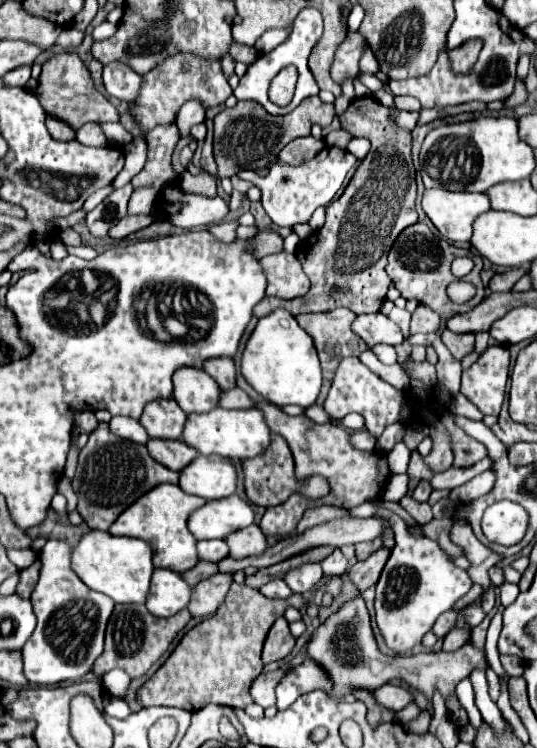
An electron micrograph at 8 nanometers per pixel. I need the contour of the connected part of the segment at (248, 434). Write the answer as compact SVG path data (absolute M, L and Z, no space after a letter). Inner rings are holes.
M215 408L215 412L205 412L203 416L189 416L183 430L183 440L203 456L219 454L231 460L245 460L259 456L271 444L271 434L273 432L265 422L263 410L259 408L251 410Z

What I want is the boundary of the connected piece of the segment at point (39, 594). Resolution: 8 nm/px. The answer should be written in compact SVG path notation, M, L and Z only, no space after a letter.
M47 540L39 552L41 578L31 594L37 628L23 646L25 678L33 686L53 686L83 678L103 652L103 634L113 612L113 600L87 588L71 570L73 544L69 540Z

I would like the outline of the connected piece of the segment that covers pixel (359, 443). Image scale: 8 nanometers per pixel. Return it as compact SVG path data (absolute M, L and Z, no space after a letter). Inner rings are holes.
M363 428L363 430L353 432L353 446L361 448L361 450L375 450L377 438L375 438L371 432L367 432L367 430Z

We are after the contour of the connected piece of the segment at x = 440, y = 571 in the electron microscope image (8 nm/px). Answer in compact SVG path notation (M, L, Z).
M379 510L375 516L379 518L389 516L395 532L395 548L391 550L391 556L377 582L377 596L375 596L377 626L385 638L385 644L395 654L413 650L415 646L421 644L421 640L424 650L430 652L433 650L431 646L435 645L433 644L435 640L431 640L429 644L429 636L435 635L429 630L443 612L451 610L455 602L469 592L473 580L463 568L455 566L451 556L439 546L437 540L427 538L423 534L413 534L407 528L407 524L403 524L403 520L389 510Z

